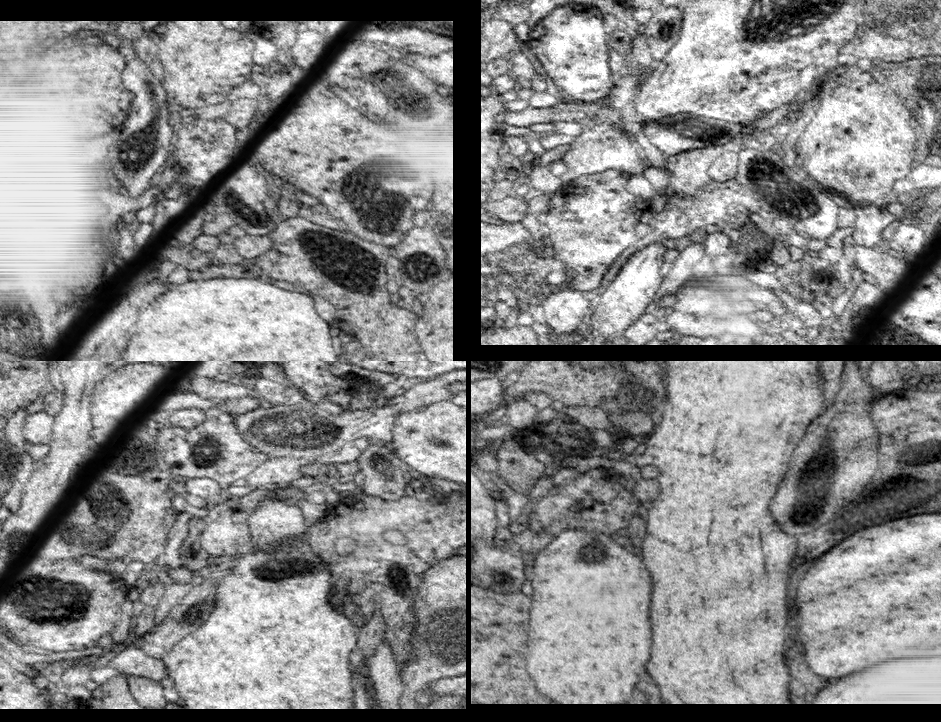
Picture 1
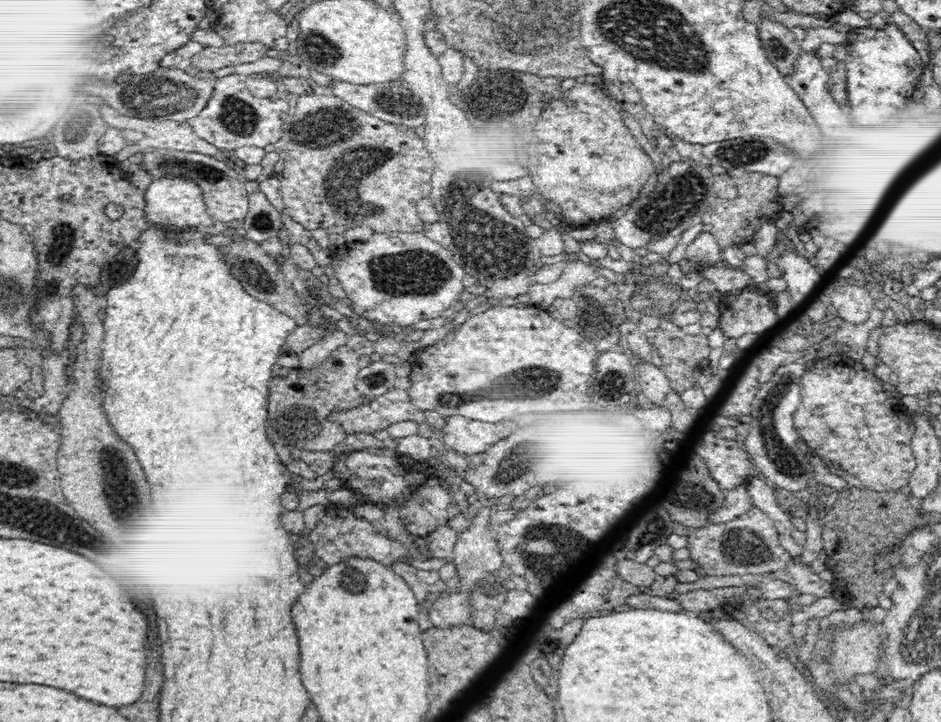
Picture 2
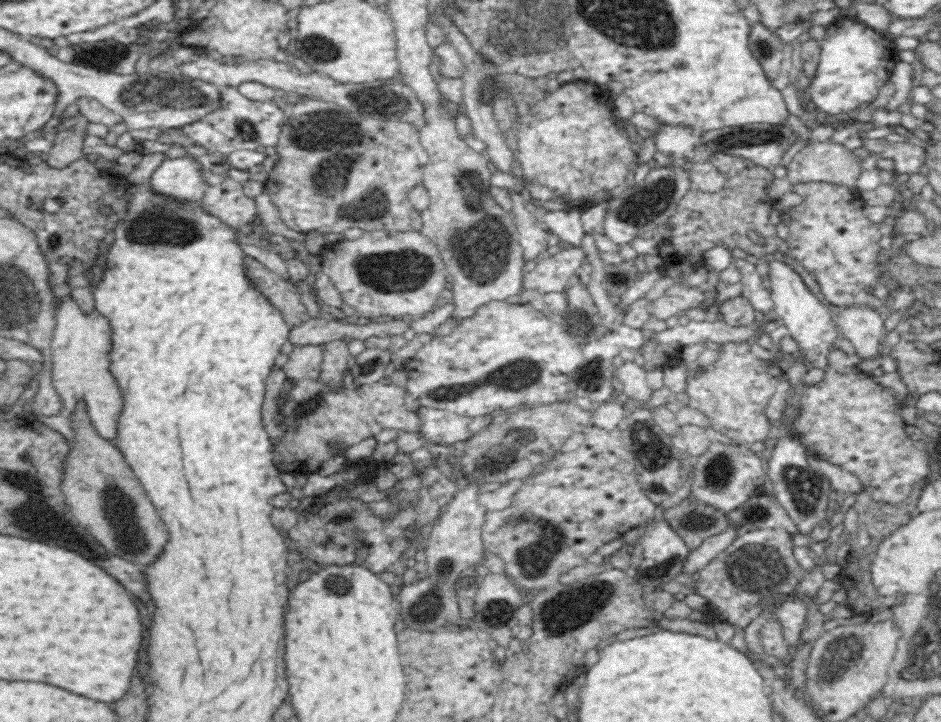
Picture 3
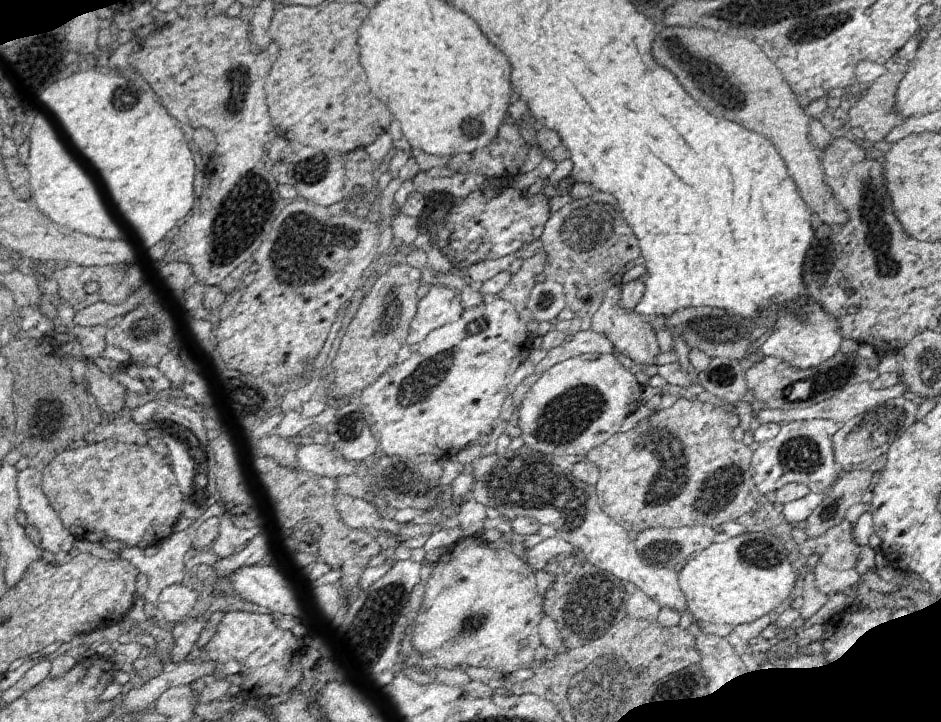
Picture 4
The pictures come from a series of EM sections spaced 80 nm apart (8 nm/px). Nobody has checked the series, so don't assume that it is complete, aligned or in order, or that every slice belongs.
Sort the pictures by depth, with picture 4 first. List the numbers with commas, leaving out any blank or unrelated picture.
4, 2, 1, 3

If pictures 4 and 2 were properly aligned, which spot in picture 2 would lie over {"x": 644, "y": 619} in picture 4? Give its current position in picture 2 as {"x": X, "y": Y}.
{"x": 456, "y": 55}

